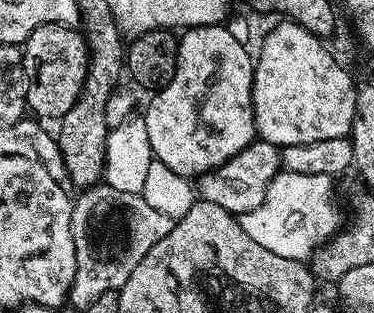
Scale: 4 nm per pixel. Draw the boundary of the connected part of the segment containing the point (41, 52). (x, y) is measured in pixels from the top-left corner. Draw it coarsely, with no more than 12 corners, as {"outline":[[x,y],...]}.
{"outline":[[41,25],[22,44],[27,106],[62,119],[87,72],[87,40]]}

